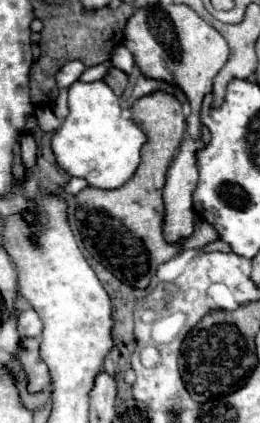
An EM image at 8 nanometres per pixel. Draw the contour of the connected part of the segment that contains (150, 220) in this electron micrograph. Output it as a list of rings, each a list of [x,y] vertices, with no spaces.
[[[154,91],[134,101],[132,105],[134,123],[146,133],[146,143],[142,147],[142,163],[134,177],[114,191],[102,191],[96,187],[86,187],[76,195],[76,221],[88,253],[112,271],[120,281],[132,287],[148,287],[150,279],[156,275],[156,267],[172,259],[182,249],[202,249],[206,243],[216,241],[218,233],[212,225],[198,221],[194,235],[180,243],[168,245],[162,237],[162,187],[166,183],[166,171],[182,143],[186,131],[186,117],[182,113],[182,103],[164,91]]]

